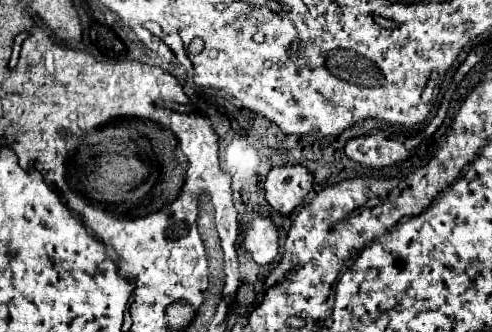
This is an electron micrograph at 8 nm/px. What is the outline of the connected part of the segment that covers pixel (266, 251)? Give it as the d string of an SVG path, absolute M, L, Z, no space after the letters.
M267 218L253 220L245 230L243 246L251 252L253 260L259 266L265 266L265 264L273 262L273 258L277 256L277 248L279 248L277 230L275 230L273 222L267 220Z

